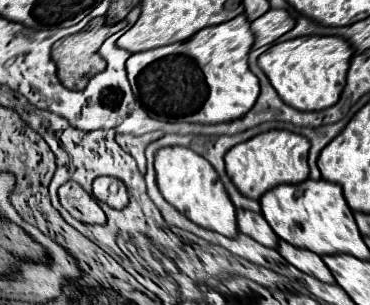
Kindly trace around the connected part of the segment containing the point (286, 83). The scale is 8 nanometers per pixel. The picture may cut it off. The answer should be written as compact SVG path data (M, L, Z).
M299 36L273 44L257 62L285 104L295 110L325 110L339 100L351 56L353 48L339 36Z

